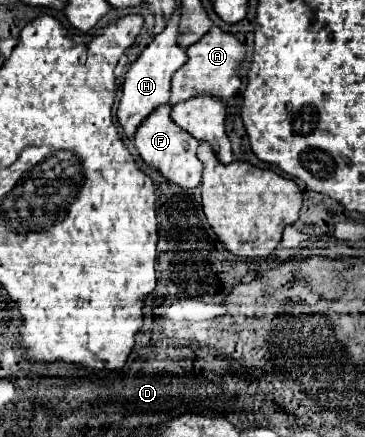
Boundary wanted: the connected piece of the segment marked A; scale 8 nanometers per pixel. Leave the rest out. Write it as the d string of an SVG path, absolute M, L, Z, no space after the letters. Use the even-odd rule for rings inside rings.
M213 26L199 42L187 48L187 54L189 54L187 64L183 64L183 68L179 68L171 80L171 102L173 104L183 102L199 92L211 92L223 100L227 100L229 96L237 92L241 84L239 66L245 58L245 44L239 42L231 32L223 32L219 26Z

